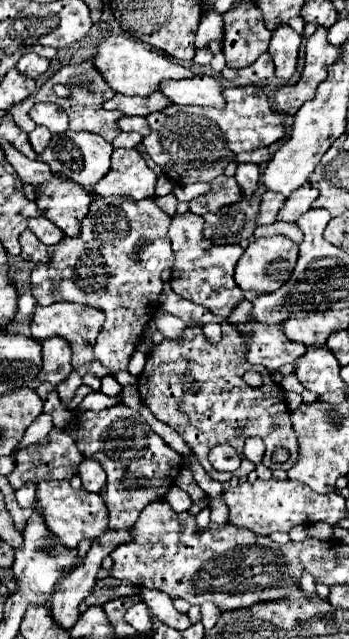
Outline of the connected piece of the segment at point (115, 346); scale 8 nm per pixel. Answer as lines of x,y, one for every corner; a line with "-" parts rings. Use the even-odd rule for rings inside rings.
111,196
95,200
89,208
87,218
83,220
81,234
77,238
63,238
59,244
49,248
51,264
37,264
31,272
31,284
33,284
33,296
39,306
49,306
53,302
79,302
93,308
99,308
105,312
107,320
103,330
99,332
99,338
95,342
95,356
111,370
125,370
133,350
137,348
143,330
151,322
153,314
159,308
159,294
163,290
161,272
173,266
173,250
171,244
165,240
167,228
171,224
171,216
167,216
163,210
155,206
151,198
147,200
131,200
123,196
-
145,236
151,240
151,244
145,248
139,260
133,260
133,246
137,240

